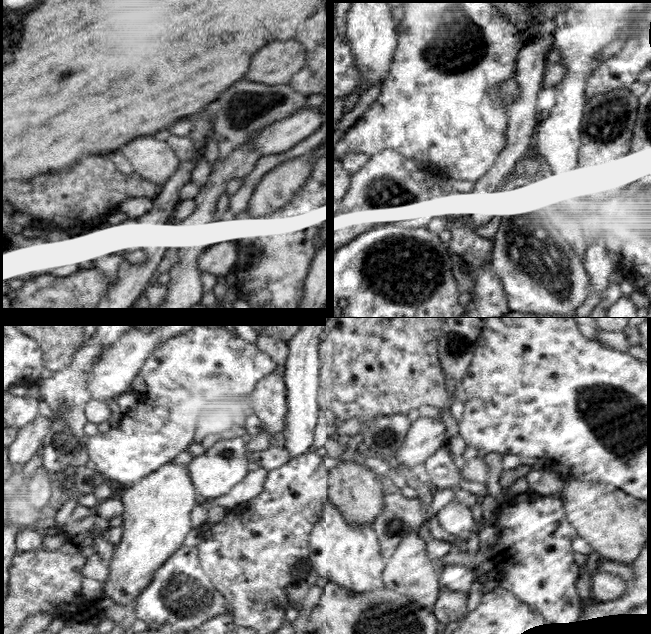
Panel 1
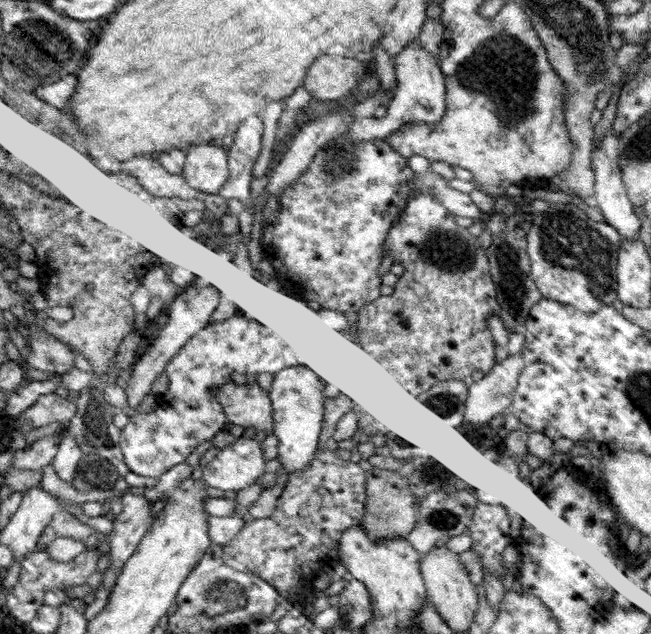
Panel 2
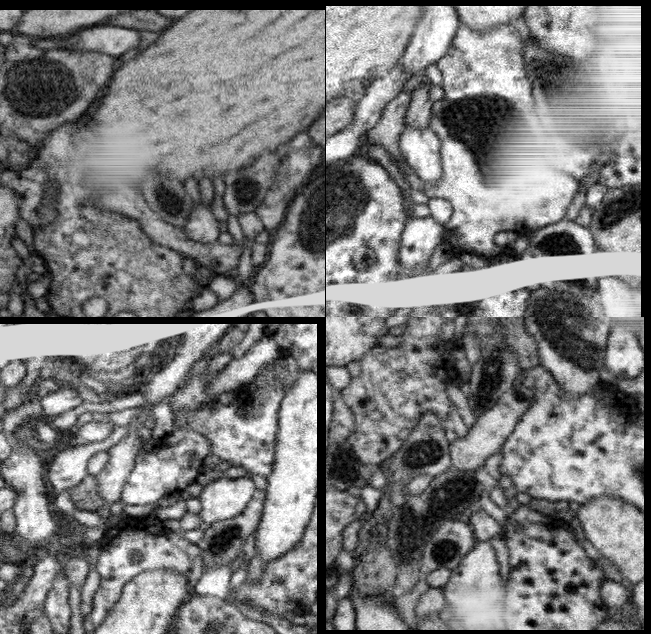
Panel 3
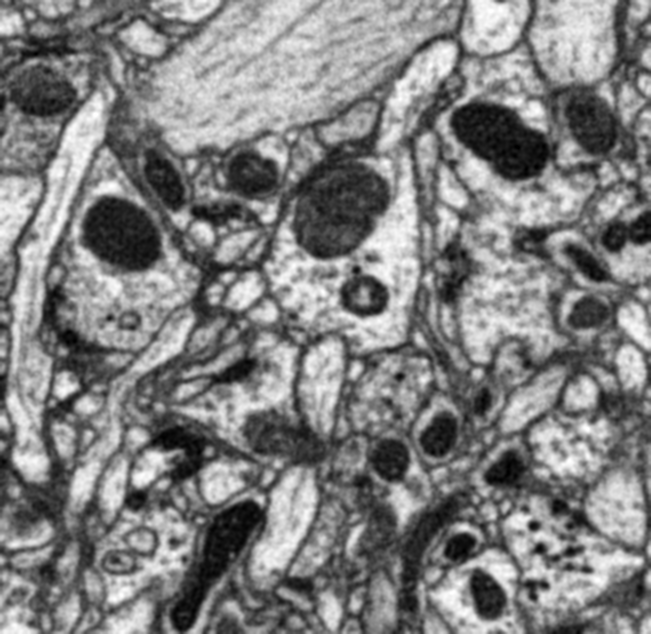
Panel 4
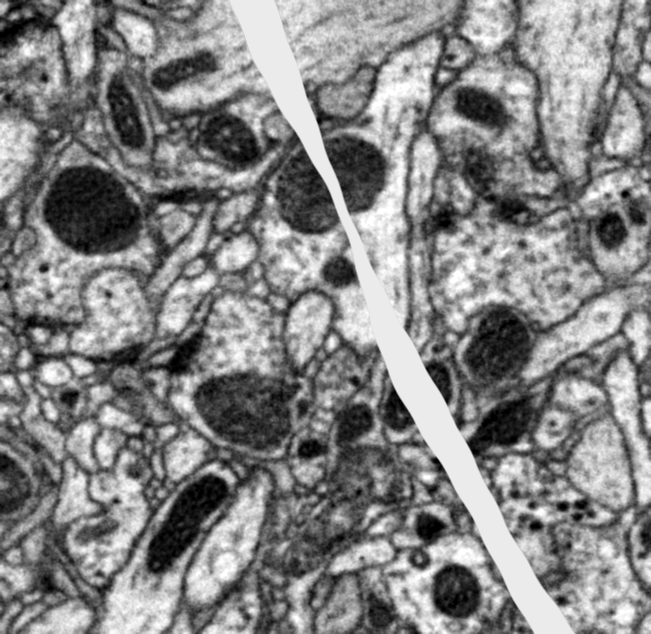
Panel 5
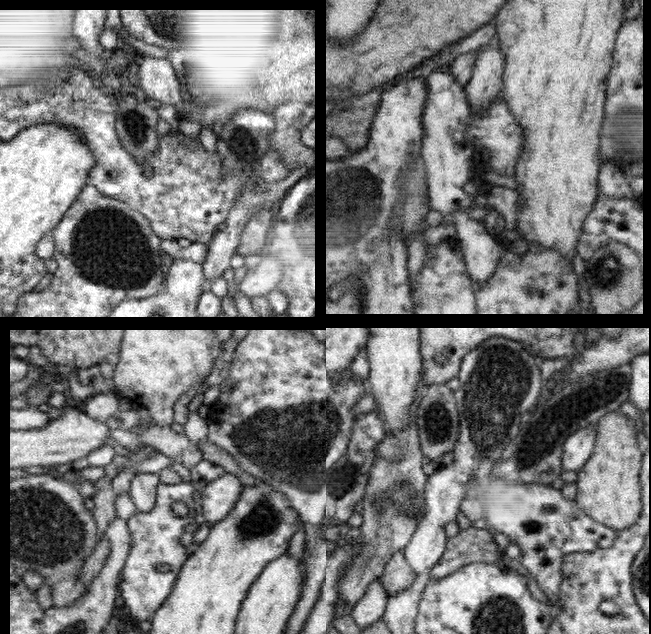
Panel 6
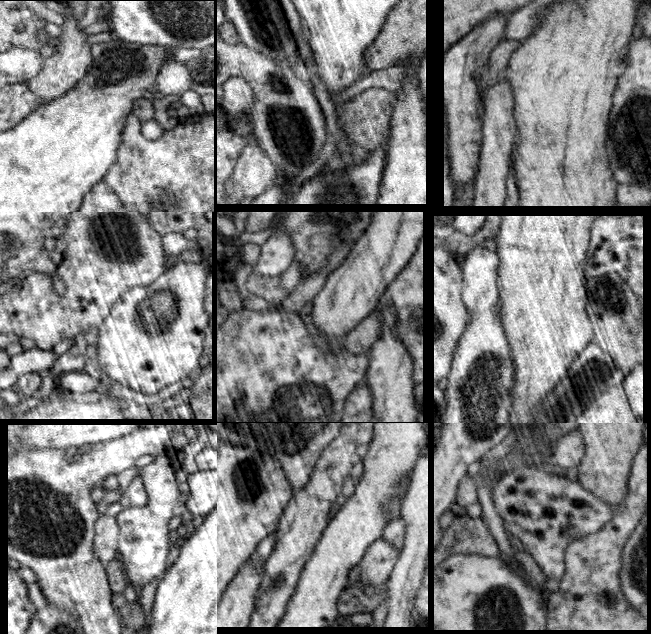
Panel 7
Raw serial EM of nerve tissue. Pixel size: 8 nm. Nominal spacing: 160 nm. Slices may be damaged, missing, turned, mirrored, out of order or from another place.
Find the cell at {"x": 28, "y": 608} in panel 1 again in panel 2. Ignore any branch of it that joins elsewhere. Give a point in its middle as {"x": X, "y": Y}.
{"x": 40, "y": 574}

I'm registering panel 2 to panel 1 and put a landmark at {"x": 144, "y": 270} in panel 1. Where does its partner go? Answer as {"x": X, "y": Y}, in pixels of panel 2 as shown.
{"x": 173, "y": 282}

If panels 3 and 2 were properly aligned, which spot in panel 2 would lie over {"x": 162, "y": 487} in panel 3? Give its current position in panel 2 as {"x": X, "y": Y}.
{"x": 165, "y": 453}

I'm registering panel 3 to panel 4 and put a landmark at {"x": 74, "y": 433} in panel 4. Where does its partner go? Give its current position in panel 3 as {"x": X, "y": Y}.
{"x": 67, "y": 453}

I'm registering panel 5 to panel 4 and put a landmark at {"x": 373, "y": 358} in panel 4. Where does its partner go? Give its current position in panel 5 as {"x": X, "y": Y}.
{"x": 342, "y": 338}

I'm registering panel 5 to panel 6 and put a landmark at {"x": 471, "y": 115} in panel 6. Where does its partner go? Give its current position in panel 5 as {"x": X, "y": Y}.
{"x": 471, "y": 94}

